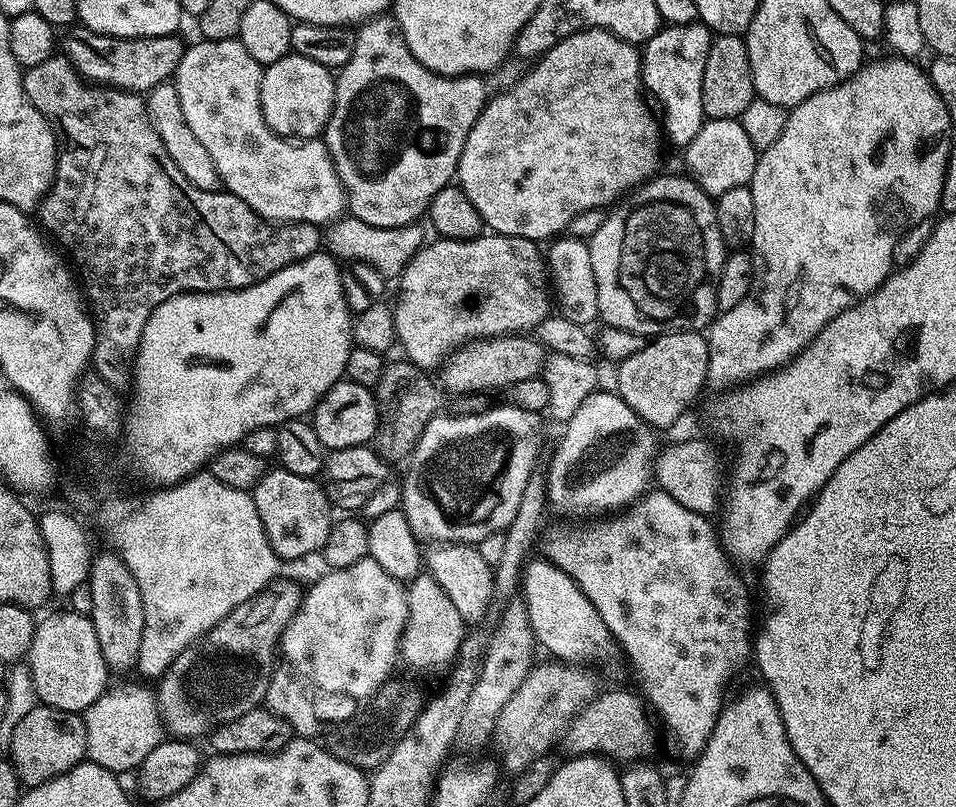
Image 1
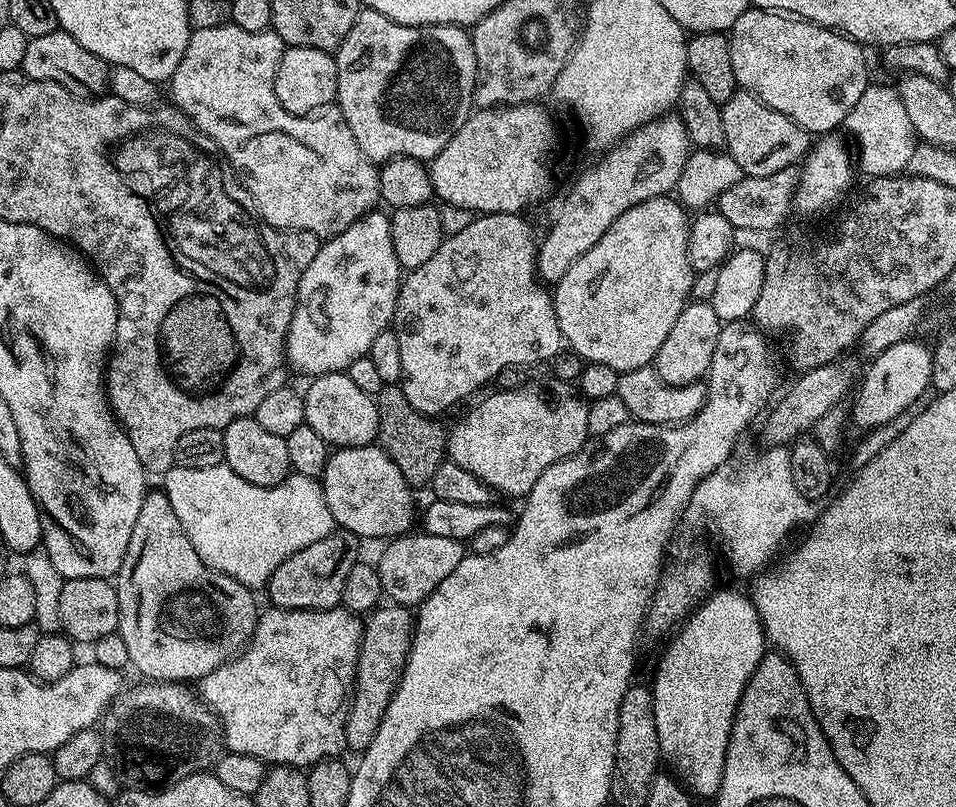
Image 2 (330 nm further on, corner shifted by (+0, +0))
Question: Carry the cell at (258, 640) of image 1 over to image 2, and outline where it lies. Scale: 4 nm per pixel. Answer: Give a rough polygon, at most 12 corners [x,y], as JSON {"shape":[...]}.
{"shape":[[144,682],[104,713],[124,788],[167,788],[225,751],[191,687]]}

